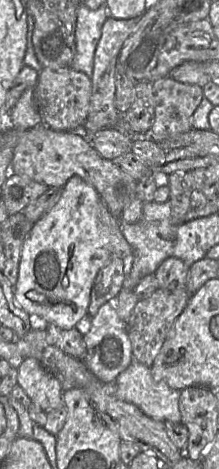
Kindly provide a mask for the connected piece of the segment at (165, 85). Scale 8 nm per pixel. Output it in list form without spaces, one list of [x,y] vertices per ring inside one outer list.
[[[163,76],[151,81],[154,118],[148,137],[155,142],[190,131],[192,116],[203,97],[202,87]]]

